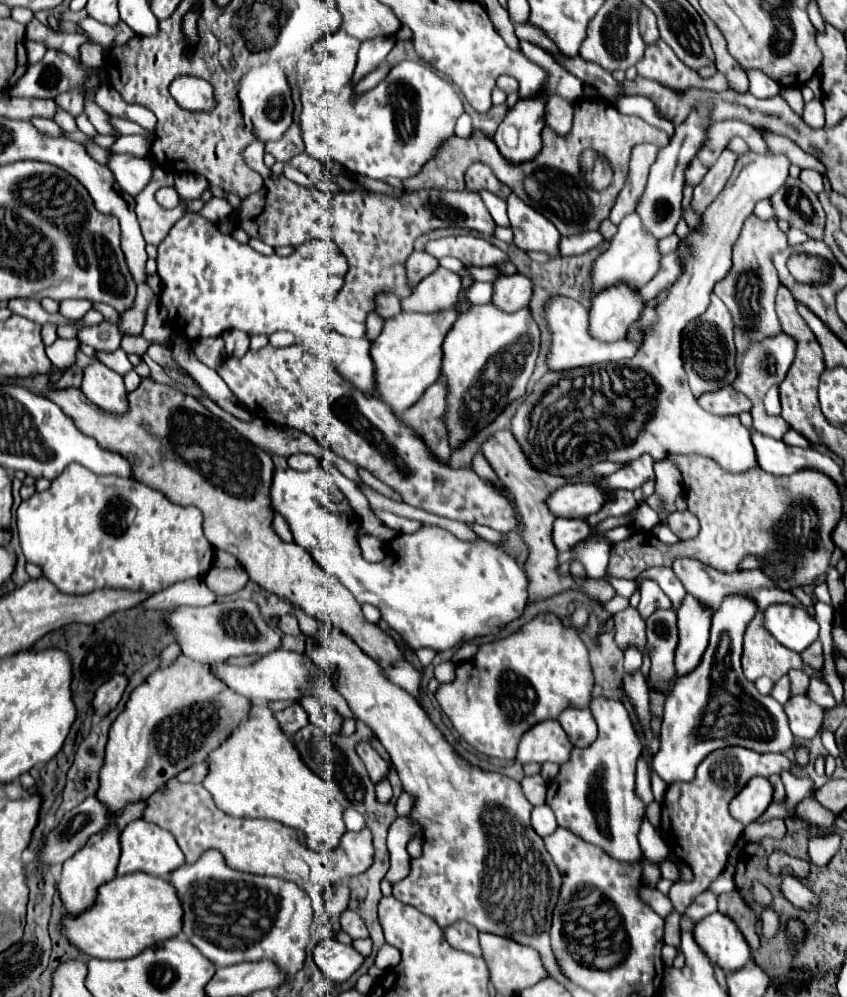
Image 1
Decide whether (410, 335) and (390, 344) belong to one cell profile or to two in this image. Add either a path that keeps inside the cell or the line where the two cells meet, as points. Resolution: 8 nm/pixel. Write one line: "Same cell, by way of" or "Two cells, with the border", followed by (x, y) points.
Same cell, by way of (400, 333)

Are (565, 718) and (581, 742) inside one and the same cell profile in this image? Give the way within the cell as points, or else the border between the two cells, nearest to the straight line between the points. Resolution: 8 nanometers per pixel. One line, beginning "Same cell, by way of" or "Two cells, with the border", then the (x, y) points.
Same cell, by way of (588, 734)

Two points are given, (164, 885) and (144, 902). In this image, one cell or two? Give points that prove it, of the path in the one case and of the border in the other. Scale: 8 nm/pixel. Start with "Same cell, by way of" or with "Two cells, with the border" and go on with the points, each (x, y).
Same cell, by way of (155, 894)

